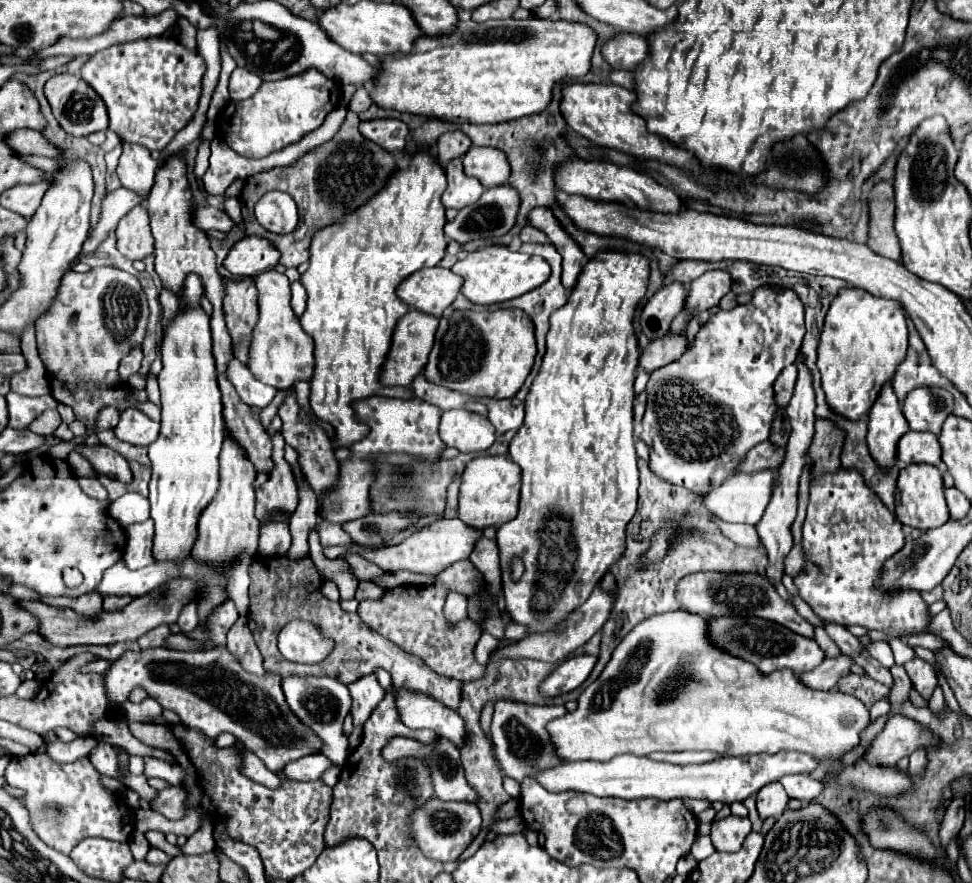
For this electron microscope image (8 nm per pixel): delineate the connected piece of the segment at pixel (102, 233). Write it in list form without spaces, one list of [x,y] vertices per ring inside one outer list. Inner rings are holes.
[[[120,188],[120,190],[110,192],[108,198],[104,198],[104,202],[102,202],[102,216],[100,216],[100,222],[98,222],[98,226],[94,228],[92,236],[86,240],[84,250],[82,250],[82,254],[76,258],[76,262],[78,262],[84,254],[96,250],[98,244],[108,236],[108,232],[116,228],[120,216],[124,216],[130,208],[134,208],[134,206],[140,204],[140,202],[142,202],[140,194],[134,194],[134,192],[126,190],[126,188]]]

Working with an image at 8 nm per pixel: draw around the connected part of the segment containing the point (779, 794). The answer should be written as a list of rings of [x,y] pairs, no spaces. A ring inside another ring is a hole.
[[[770,784],[770,788],[762,788],[762,792],[758,792],[758,814],[762,820],[770,818],[770,816],[780,816],[786,810],[788,804],[788,796],[786,792],[782,792],[782,784]]]

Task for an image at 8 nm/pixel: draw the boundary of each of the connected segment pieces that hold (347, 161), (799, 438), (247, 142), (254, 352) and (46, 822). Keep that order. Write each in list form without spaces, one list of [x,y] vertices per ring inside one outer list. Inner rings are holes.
[[[348,110],[340,130],[336,132],[336,136],[332,140],[310,150],[306,156],[296,160],[296,164],[260,172],[258,176],[252,176],[250,180],[244,182],[238,202],[242,206],[246,234],[266,236],[282,252],[282,258],[280,258],[282,266],[298,268],[302,262],[308,262],[308,258],[310,258],[308,248],[310,248],[310,240],[312,240],[314,232],[322,230],[324,226],[340,222],[346,214],[364,206],[366,200],[370,200],[370,196],[378,194],[384,188],[386,180],[396,172],[398,166],[396,166],[394,156],[390,152],[386,152],[384,148],[380,148],[378,144],[366,140],[358,132],[358,124],[360,124],[358,114]],[[270,190],[282,190],[294,198],[294,202],[298,206],[298,214],[300,214],[300,222],[294,232],[272,234],[258,224],[258,220],[254,216],[254,206],[262,198],[262,194],[266,194]]]
[[[798,356],[796,366],[798,366],[798,380],[796,380],[794,396],[792,396],[792,400],[790,400],[790,404],[786,408],[786,412],[790,416],[790,426],[792,426],[790,440],[786,444],[784,460],[782,460],[782,464],[778,468],[778,484],[776,484],[776,488],[772,492],[772,500],[770,500],[770,504],[768,504],[762,520],[756,524],[760,542],[766,546],[766,552],[768,552],[766,578],[770,580],[772,586],[776,586],[778,582],[782,582],[782,576],[784,576],[784,558],[788,556],[788,552],[792,548],[790,526],[792,526],[792,522],[796,518],[796,508],[798,508],[798,482],[800,482],[802,468],[806,464],[806,452],[810,448],[810,440],[814,436],[814,422],[816,422],[816,416],[814,416],[814,408],[816,408],[814,390],[812,390],[812,382],[810,382],[810,372],[802,364],[802,356]]]
[[[308,68],[286,80],[264,82],[258,92],[242,102],[230,102],[218,116],[218,128],[226,144],[246,158],[264,158],[270,152],[302,140],[308,132],[322,126],[324,118],[338,106],[340,84],[326,78],[320,70]]]
[[[268,270],[252,278],[258,290],[260,320],[254,328],[248,368],[254,372],[254,376],[258,376],[258,380],[278,390],[288,390],[296,380],[310,382],[310,376],[314,374],[314,342],[310,336],[306,336],[306,332],[302,332],[300,322],[290,308],[288,278],[276,270]]]
[[[46,752],[14,756],[6,766],[4,778],[10,786],[26,792],[22,802],[30,812],[34,832],[62,854],[70,854],[86,836],[128,842],[132,834],[132,812],[120,804],[116,794],[100,784],[98,770],[86,756],[70,764],[58,764]]]

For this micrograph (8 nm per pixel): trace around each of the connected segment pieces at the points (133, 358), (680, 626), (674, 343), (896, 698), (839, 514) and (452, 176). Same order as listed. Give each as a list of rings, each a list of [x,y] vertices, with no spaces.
[[[134,348],[126,358],[122,358],[118,370],[120,370],[120,378],[122,378],[124,382],[128,380],[130,374],[134,374],[134,372],[140,370],[140,362],[142,362],[142,358],[144,358],[142,348]]]
[[[668,612],[668,614],[658,614],[652,616],[650,620],[644,620],[642,624],[638,624],[614,650],[612,660],[608,662],[608,666],[604,668],[604,672],[600,674],[600,678],[590,684],[588,688],[584,688],[584,692],[578,698],[578,708],[574,712],[568,712],[562,718],[556,718],[552,722],[546,724],[546,732],[550,736],[550,742],[554,746],[554,754],[564,760],[564,762],[574,762],[574,760],[594,760],[594,762],[608,762],[610,758],[618,756],[618,754],[636,754],[636,756],[648,756],[650,752],[680,752],[680,750],[714,750],[718,754],[724,756],[750,756],[750,754],[776,754],[780,750],[796,750],[796,752],[806,752],[812,754],[818,762],[830,758],[834,762],[832,772],[838,768],[842,756],[846,752],[850,752],[852,748],[858,746],[860,742],[860,732],[868,726],[870,722],[870,714],[866,710],[866,706],[862,702],[858,702],[854,696],[850,694],[842,694],[842,692],[818,692],[812,688],[806,688],[796,676],[794,672],[786,672],[786,670],[778,670],[770,676],[758,676],[758,672],[754,672],[754,664],[738,660],[734,656],[726,656],[726,652],[714,648],[708,642],[706,636],[706,620],[698,614],[688,614],[688,612]]]
[[[684,334],[674,336],[662,336],[658,340],[652,340],[646,350],[642,350],[640,366],[652,374],[656,368],[666,366],[670,362],[676,362],[686,352],[686,338]]]
[[[894,666],[892,670],[892,678],[894,678],[894,686],[890,690],[890,696],[888,696],[888,702],[890,702],[890,712],[888,714],[902,714],[902,704],[908,700],[908,694],[910,694],[910,678],[906,676],[904,668],[902,666]]]
[[[840,468],[836,474],[820,476],[810,484],[810,504],[808,504],[808,516],[804,520],[804,572],[794,578],[794,584],[800,590],[800,596],[804,602],[812,606],[812,610],[826,622],[834,624],[860,624],[870,630],[880,630],[890,636],[904,636],[908,632],[924,632],[928,622],[932,620],[928,616],[928,606],[924,604],[922,596],[918,592],[892,592],[892,594],[880,594],[874,584],[878,582],[882,564],[898,552],[904,544],[904,526],[896,520],[894,514],[874,496],[870,488],[866,488],[862,476],[858,472],[850,470],[846,472]]]
[[[450,160],[450,164],[446,164],[446,178],[448,178],[448,188],[442,196],[442,202],[446,208],[454,208],[460,210],[468,204],[474,204],[480,194],[484,192],[482,184],[478,184],[478,180],[470,180],[470,176],[466,176],[462,172],[462,160]]]

